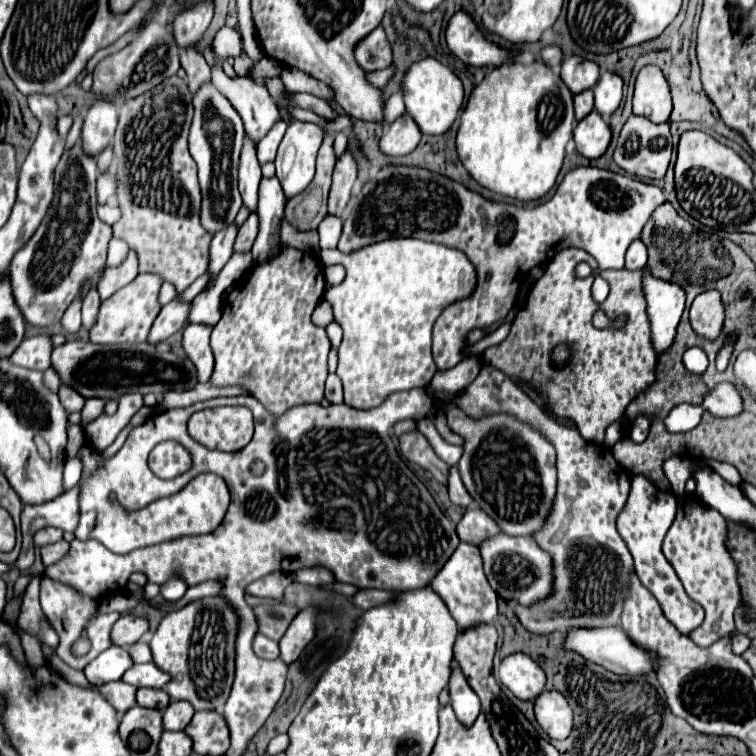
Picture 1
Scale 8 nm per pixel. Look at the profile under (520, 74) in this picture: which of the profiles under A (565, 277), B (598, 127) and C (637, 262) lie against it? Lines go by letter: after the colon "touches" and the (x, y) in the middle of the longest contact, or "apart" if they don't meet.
A: apart
B: touches (574, 128)
C: apart

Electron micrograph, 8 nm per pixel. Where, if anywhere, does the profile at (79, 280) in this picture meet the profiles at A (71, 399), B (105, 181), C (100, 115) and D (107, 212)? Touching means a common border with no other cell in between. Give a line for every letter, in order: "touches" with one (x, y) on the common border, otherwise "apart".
A: apart
B: touches (95, 189)
C: touches (84, 152)
D: touches (99, 217)

